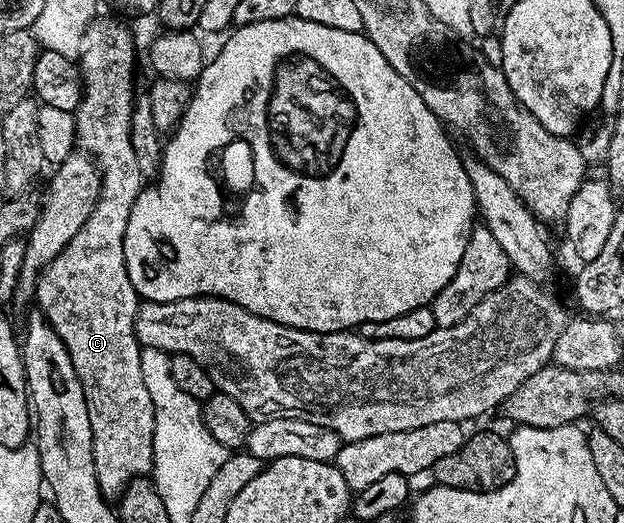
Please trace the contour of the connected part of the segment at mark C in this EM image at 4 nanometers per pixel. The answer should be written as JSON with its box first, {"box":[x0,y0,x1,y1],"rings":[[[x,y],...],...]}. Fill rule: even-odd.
{"box":[34,20,154,498],"rings":[[[93,20],[84,35],[78,63],[84,93],[74,113],[76,144],[92,157],[100,169],[100,196],[82,230],[70,238],[68,245],[36,277],[34,300],[37,305],[40,303],[44,311],[41,312],[43,319],[56,331],[58,338],[62,338],[64,349],[70,354],[70,362],[74,363],[78,382],[82,383],[92,431],[94,474],[98,478],[100,493],[105,498],[119,498],[132,480],[139,480],[151,473],[154,454],[154,402],[150,402],[150,390],[146,390],[146,382],[142,382],[142,340],[136,337],[136,311],[139,308],[141,311],[142,300],[136,295],[124,261],[126,226],[130,222],[134,202],[144,186],[144,177],[130,142],[132,106],[138,99],[136,40],[131,30],[116,20]]]}

